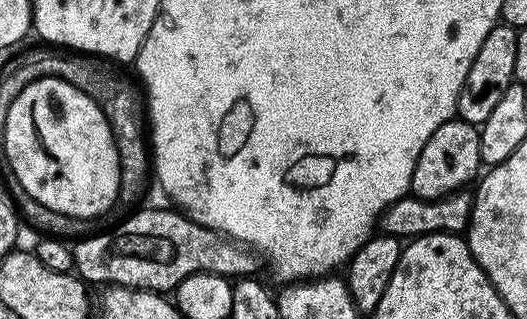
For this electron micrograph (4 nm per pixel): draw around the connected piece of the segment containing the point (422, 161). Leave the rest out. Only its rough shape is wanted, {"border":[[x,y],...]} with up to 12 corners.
{"border":[[443,123],[419,151],[412,196],[437,201],[482,168],[478,126]]}

